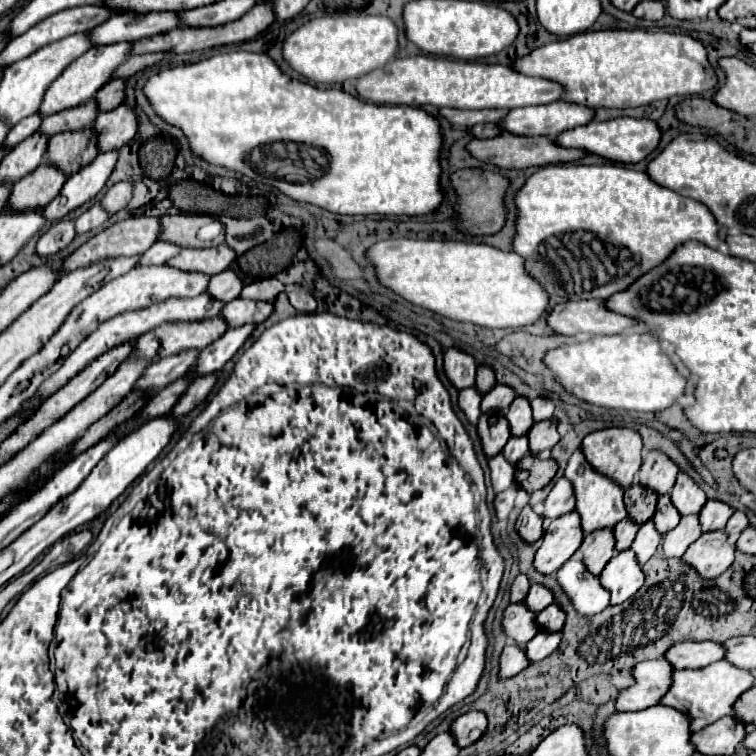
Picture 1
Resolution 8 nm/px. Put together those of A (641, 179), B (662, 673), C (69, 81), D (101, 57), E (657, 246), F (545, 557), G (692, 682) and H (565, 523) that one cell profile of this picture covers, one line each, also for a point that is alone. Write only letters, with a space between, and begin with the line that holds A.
A E
B
C D
F H
G

